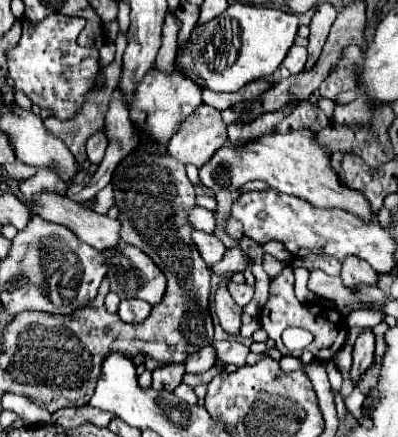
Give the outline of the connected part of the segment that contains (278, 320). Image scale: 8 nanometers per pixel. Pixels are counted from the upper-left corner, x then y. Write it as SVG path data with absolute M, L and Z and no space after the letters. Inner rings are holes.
M285 267L277 277L271 279L269 285L269 301L265 303L263 311L261 311L261 325L263 329L269 333L269 337L275 341L277 349L283 354L287 355L287 349L281 340L281 333L288 327L301 327L313 333L314 340L307 347L307 351L311 351L315 355L315 359L319 361L329 361L335 357L335 353L343 347L345 337L347 337L347 329L341 329L328 319L329 311L333 308L324 304L303 304L298 301L294 293L294 273L291 267Z

